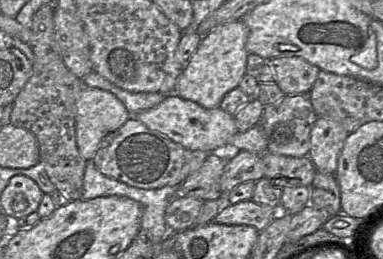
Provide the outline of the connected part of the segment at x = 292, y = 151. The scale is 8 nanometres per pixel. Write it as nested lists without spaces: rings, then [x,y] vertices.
[[[288,94],[271,105],[264,106],[260,125],[267,138],[267,151],[292,157],[308,156],[310,132],[317,119],[307,94]]]

